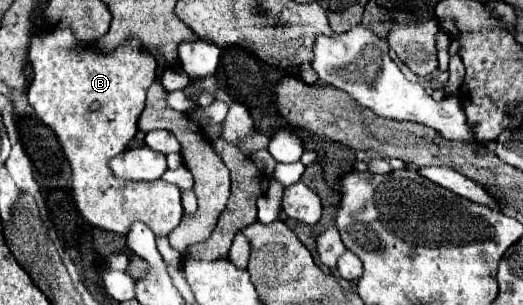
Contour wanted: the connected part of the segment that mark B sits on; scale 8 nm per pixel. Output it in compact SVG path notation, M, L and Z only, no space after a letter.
M58 29L58 31L44 33L44 35L36 35L36 37L32 39L32 43L30 43L30 61L32 61L32 69L34 69L34 81L32 81L30 89L28 89L28 101L30 101L30 105L34 107L36 115L38 115L50 129L54 129L54 133L58 135L58 141L60 141L60 145L62 145L62 149L64 149L64 153L66 153L66 159L70 161L70 167L72 167L72 189L74 189L76 205L78 205L82 217L84 217L90 225L94 225L94 227L100 227L100 229L106 229L106 231L112 231L112 233L120 233L120 235L126 235L126 231L130 229L130 225L132 225L134 221L146 223L146 225L156 233L156 237L168 235L168 233L180 223L180 219L182 219L180 189L178 189L176 185L164 183L164 181L160 181L160 179L158 179L158 181L138 181L138 183L136 183L136 181L122 181L122 179L114 177L112 171L110 171L110 167L108 167L108 161L110 161L116 153L124 151L124 149L128 147L128 141L134 139L134 135L136 135L136 131L138 131L138 125L136 125L136 123L138 123L138 117L140 117L140 113L142 113L142 109L144 109L146 91L148 91L148 87L154 83L154 79L156 79L156 59L144 49L144 45L142 45L138 39L128 39L128 41L124 41L124 43L120 45L120 49L116 49L116 51L112 51L112 53L106 55L106 53L100 53L100 51L96 49L96 43L80 43L80 41L74 37L74 33L72 33L70 29Z

